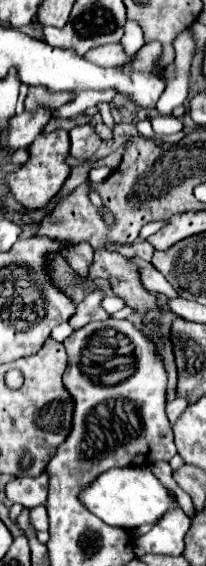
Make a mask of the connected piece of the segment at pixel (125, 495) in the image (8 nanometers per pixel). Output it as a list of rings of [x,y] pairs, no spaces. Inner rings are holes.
[[[148,466],[110,468],[102,472],[94,482],[88,484],[88,488],[80,490],[80,502],[106,524],[126,530],[138,528],[142,524],[152,524],[172,506],[168,490],[154,478]]]

